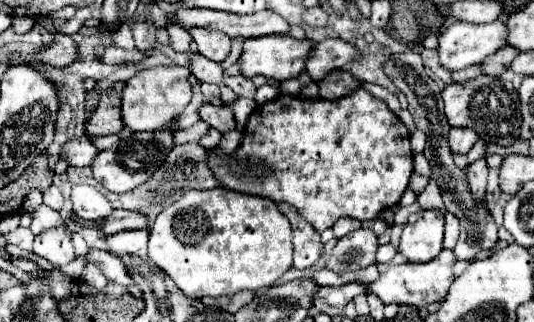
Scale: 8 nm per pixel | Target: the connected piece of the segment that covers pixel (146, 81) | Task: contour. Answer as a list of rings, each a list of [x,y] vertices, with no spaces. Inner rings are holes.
[[[153,67],[139,71],[135,77],[127,81],[127,87],[123,89],[123,125],[127,129],[135,131],[157,131],[163,125],[171,123],[177,115],[183,113],[183,109],[191,101],[191,85],[187,81],[189,69],[185,67]]]

